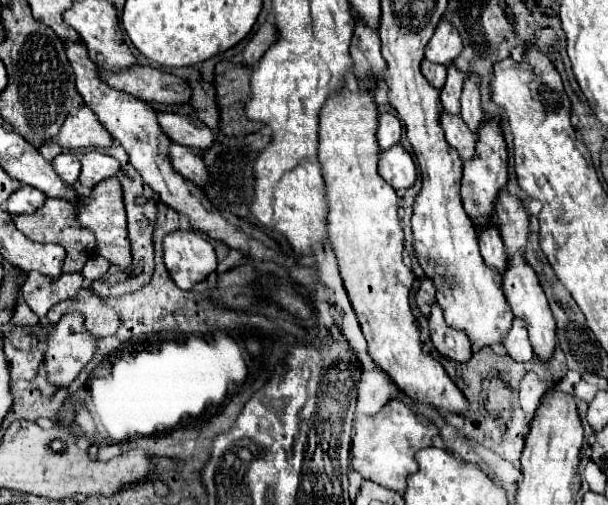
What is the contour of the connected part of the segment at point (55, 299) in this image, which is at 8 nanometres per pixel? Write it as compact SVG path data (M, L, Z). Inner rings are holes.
M31 271L21 287L21 293L31 311L37 317L45 317L53 305L75 297L83 283L85 279L81 273L61 273L57 279L53 279L43 273Z

